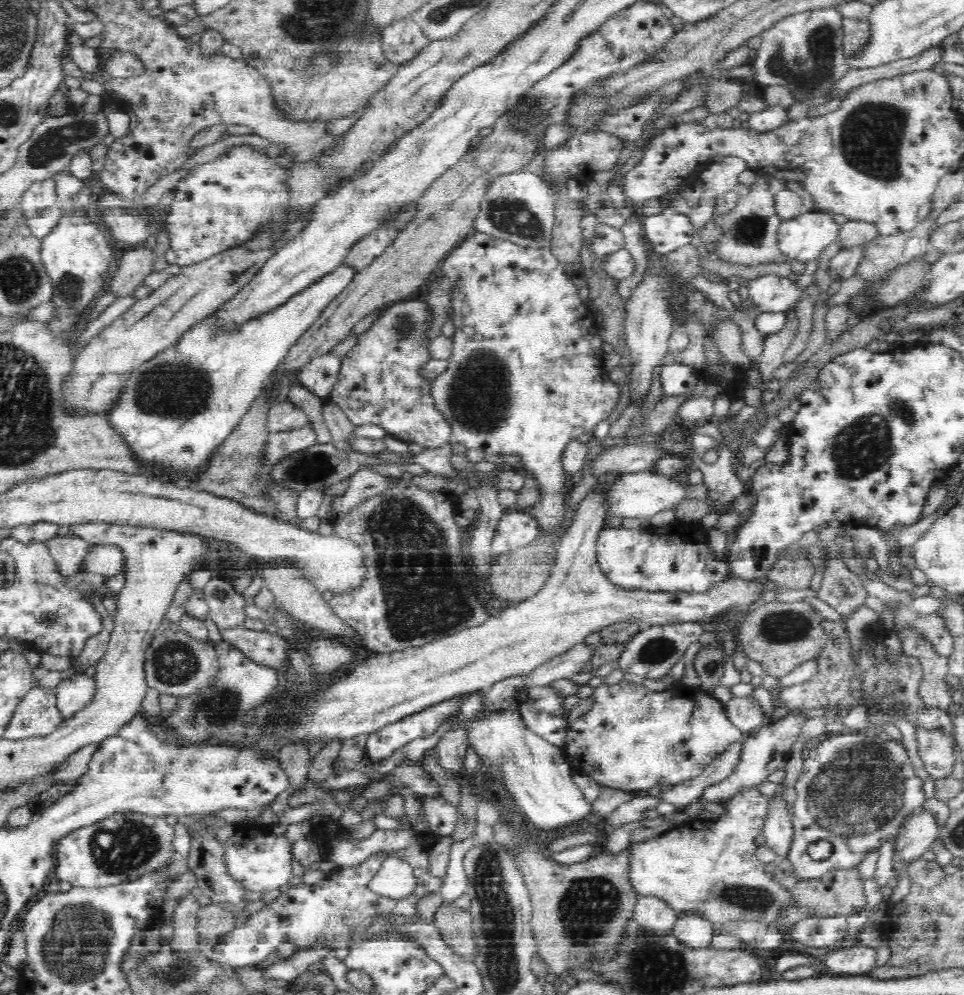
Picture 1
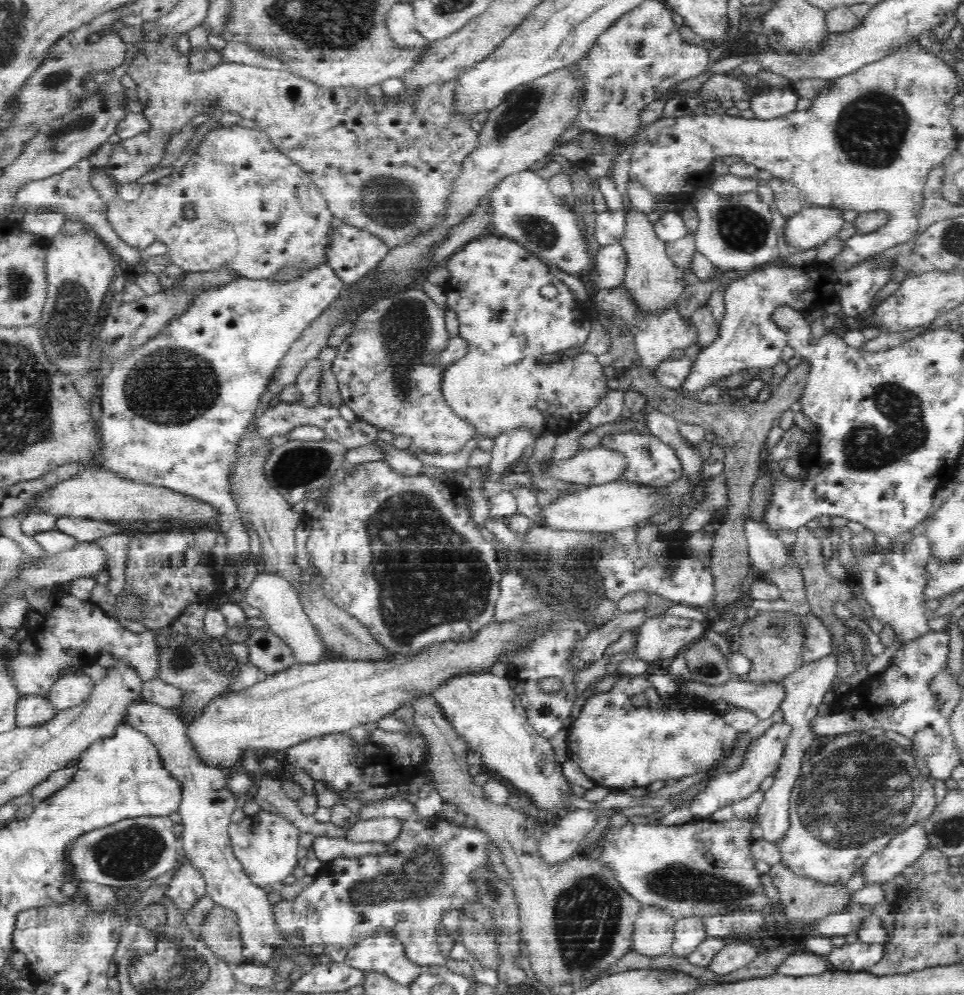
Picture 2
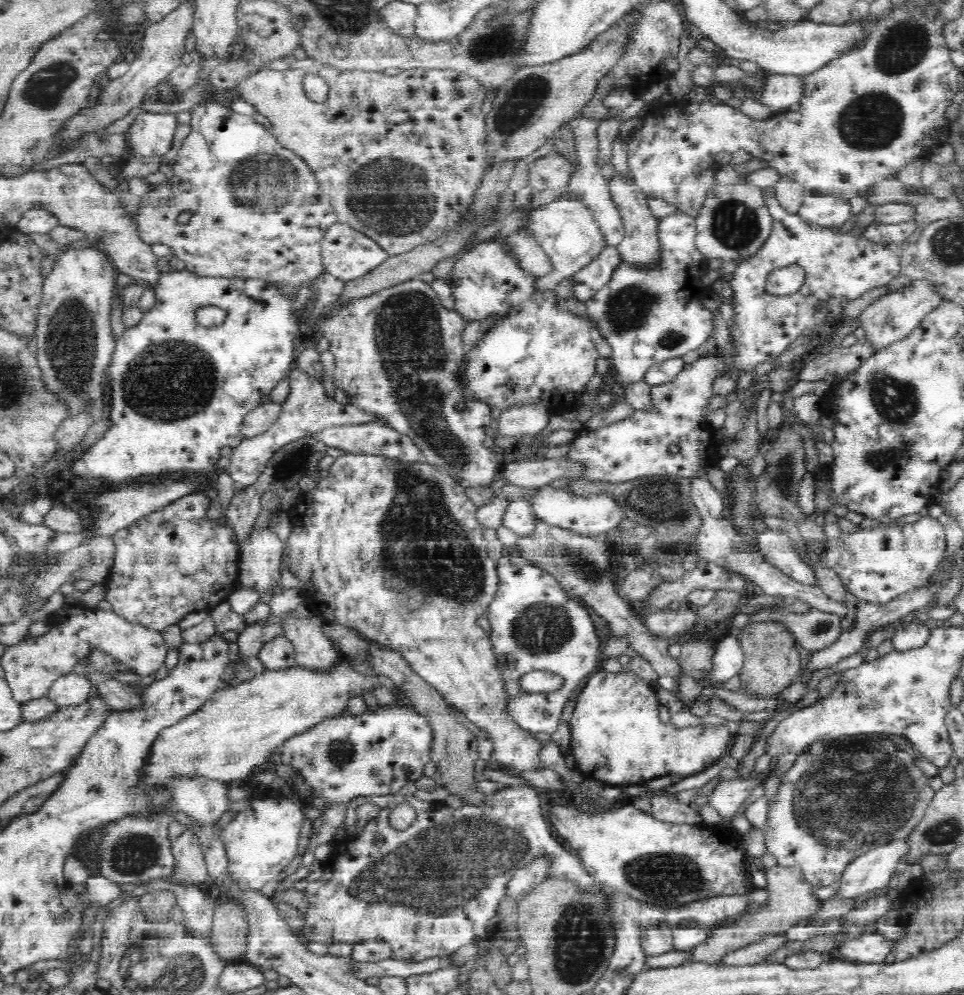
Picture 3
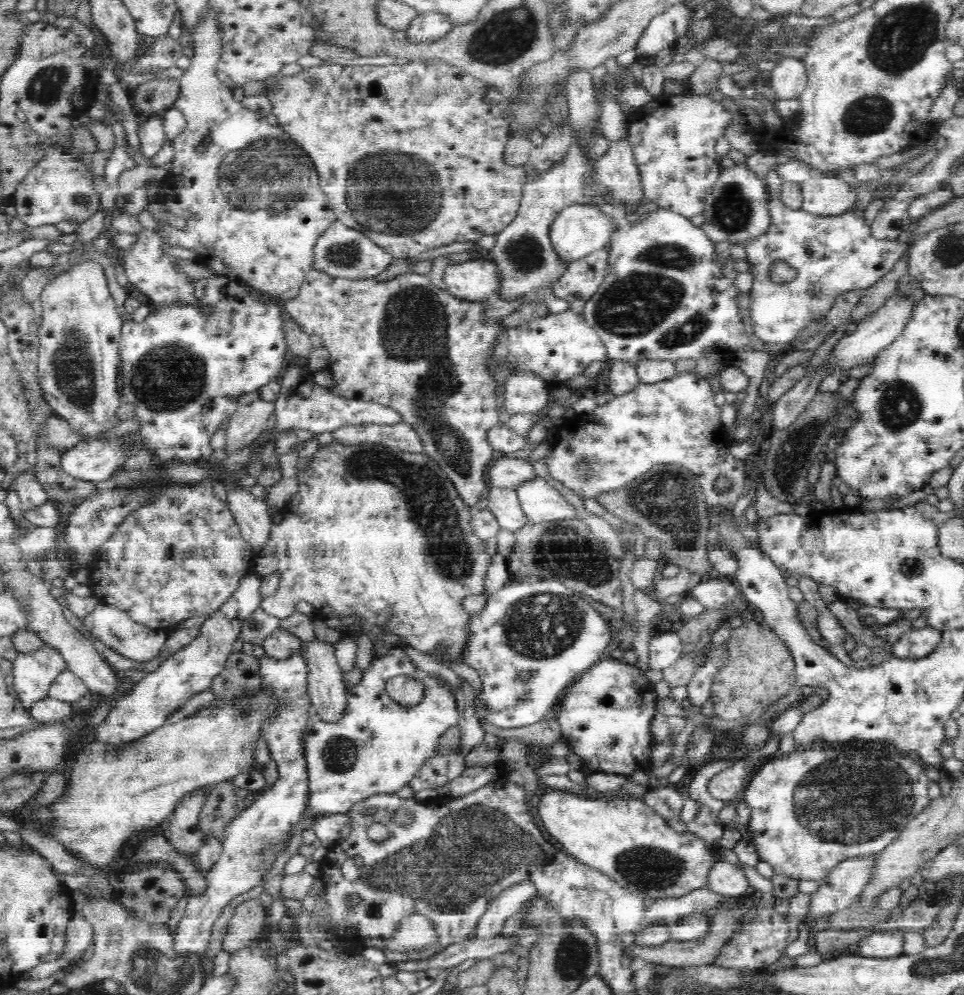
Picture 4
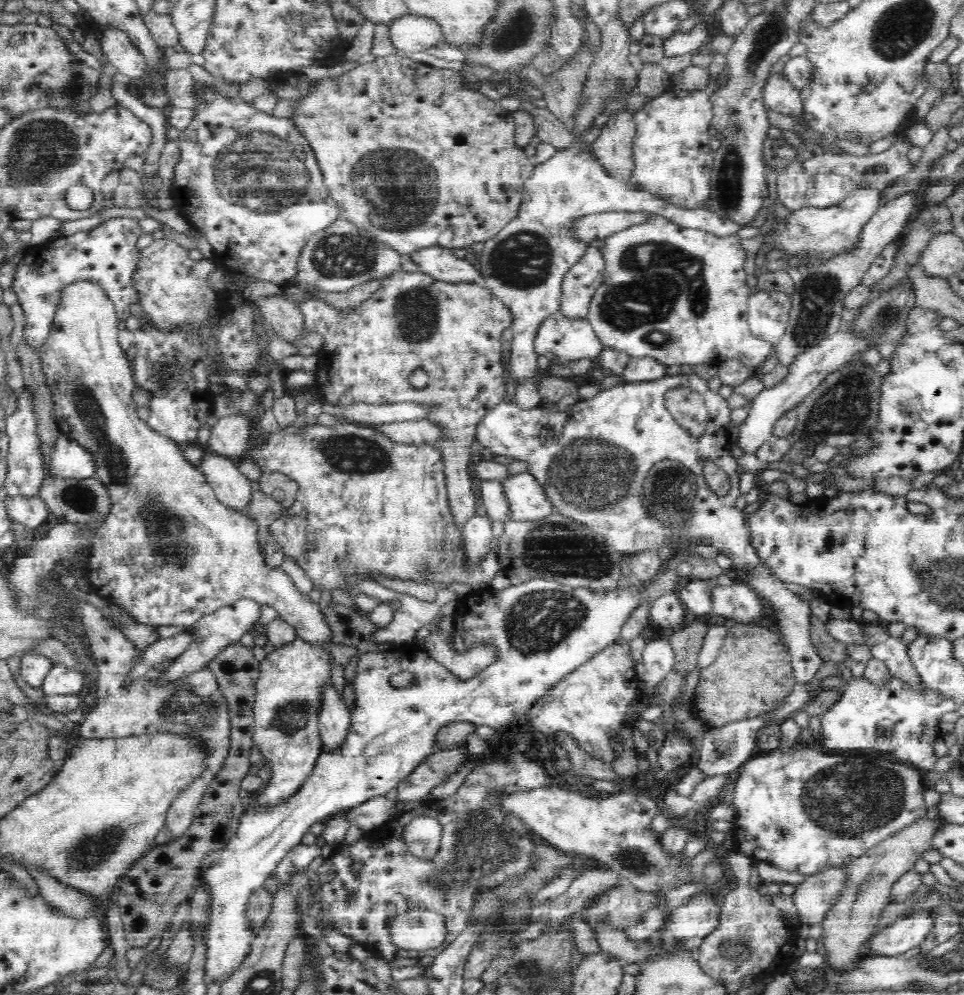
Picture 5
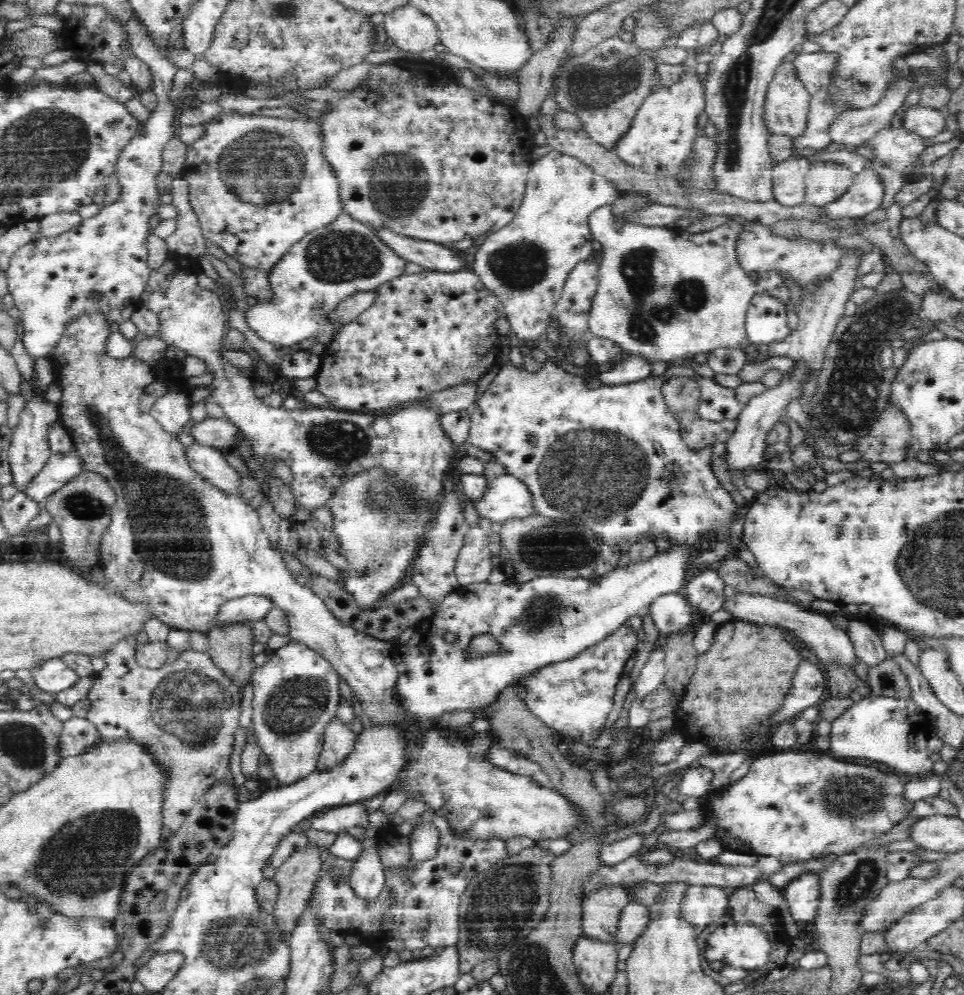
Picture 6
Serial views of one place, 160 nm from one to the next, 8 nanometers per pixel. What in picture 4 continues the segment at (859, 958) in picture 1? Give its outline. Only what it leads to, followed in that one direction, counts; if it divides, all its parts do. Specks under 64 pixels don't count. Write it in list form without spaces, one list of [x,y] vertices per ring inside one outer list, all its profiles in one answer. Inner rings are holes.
[[[900,931],[869,932],[853,947],[853,952],[864,958],[890,959],[903,950]]]

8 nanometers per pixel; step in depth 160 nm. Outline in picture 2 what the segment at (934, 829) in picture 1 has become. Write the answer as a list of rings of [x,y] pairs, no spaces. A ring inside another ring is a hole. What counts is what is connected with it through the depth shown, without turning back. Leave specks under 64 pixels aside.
[[[926,820],[916,822],[908,828],[899,832],[881,851],[870,858],[869,862],[863,866],[863,873],[866,881],[878,882],[880,884],[893,880],[904,868],[910,866],[918,860],[926,850],[931,848],[929,837],[927,836]]]

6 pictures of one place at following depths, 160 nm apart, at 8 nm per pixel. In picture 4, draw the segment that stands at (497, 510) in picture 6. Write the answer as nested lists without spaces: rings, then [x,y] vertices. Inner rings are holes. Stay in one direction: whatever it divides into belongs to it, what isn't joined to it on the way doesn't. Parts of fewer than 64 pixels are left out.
[[[536,477],[516,489],[522,510],[530,523],[562,522],[578,519],[578,510],[542,477]]]

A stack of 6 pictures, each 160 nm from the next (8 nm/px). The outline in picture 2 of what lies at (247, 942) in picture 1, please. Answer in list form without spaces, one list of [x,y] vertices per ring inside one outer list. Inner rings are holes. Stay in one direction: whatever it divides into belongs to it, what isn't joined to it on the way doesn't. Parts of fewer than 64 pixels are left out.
[[[402,796],[390,797],[387,799],[382,799],[379,801],[374,801],[368,804],[360,812],[362,819],[368,818],[388,818],[390,816],[395,816],[396,818],[403,818],[405,825],[403,826],[402,832],[398,838],[392,841],[389,848],[389,853],[384,855],[372,855],[363,856],[362,858],[357,858],[356,860],[340,859],[338,861],[332,861],[328,864],[324,864],[324,871],[315,876],[313,882],[306,888],[306,890],[298,893],[294,900],[279,901],[272,906],[272,912],[274,913],[274,927],[278,931],[278,937],[286,941],[291,936],[300,935],[300,938],[304,940],[302,945],[303,949],[312,954],[315,958],[320,954],[330,954],[335,948],[349,948],[354,946],[357,942],[364,940],[364,938],[369,937],[377,932],[391,933],[392,935],[398,937],[398,940],[405,944],[405,951],[409,953],[409,959],[417,961],[420,965],[425,965],[426,967],[444,965],[446,963],[446,957],[442,955],[440,949],[438,948],[438,941],[436,941],[437,933],[436,927],[440,926],[441,916],[443,911],[447,909],[456,908],[460,909],[467,901],[476,901],[476,890],[472,884],[469,884],[468,874],[470,870],[474,870],[478,864],[482,864],[484,860],[487,861],[486,843],[490,841],[490,838],[486,836],[482,831],[474,831],[474,829],[458,827],[456,825],[451,825],[446,822],[440,816],[431,819],[416,819],[414,817],[414,812],[417,810],[417,805],[414,805],[411,800],[408,800]]]

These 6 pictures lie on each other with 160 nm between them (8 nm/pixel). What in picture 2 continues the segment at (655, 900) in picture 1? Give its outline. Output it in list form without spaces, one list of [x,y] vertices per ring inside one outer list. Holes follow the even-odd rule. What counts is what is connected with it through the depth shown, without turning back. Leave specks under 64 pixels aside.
[[[642,904],[634,924],[631,951],[649,957],[671,954],[676,921],[667,908]]]

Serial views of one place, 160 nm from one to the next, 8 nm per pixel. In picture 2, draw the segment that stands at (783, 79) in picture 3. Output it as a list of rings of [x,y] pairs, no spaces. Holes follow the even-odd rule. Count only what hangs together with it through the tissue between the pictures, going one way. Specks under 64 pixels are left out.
[[[771,88],[751,100],[752,113],[756,120],[776,120],[796,111],[798,97],[791,88]]]

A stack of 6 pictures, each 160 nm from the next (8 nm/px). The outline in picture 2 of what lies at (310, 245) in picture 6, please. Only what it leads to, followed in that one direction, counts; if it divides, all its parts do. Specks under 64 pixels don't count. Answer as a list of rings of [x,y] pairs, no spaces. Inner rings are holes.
[[[346,225],[329,248],[328,265],[345,283],[352,284],[376,268],[388,250],[390,247],[381,237],[366,229]]]

